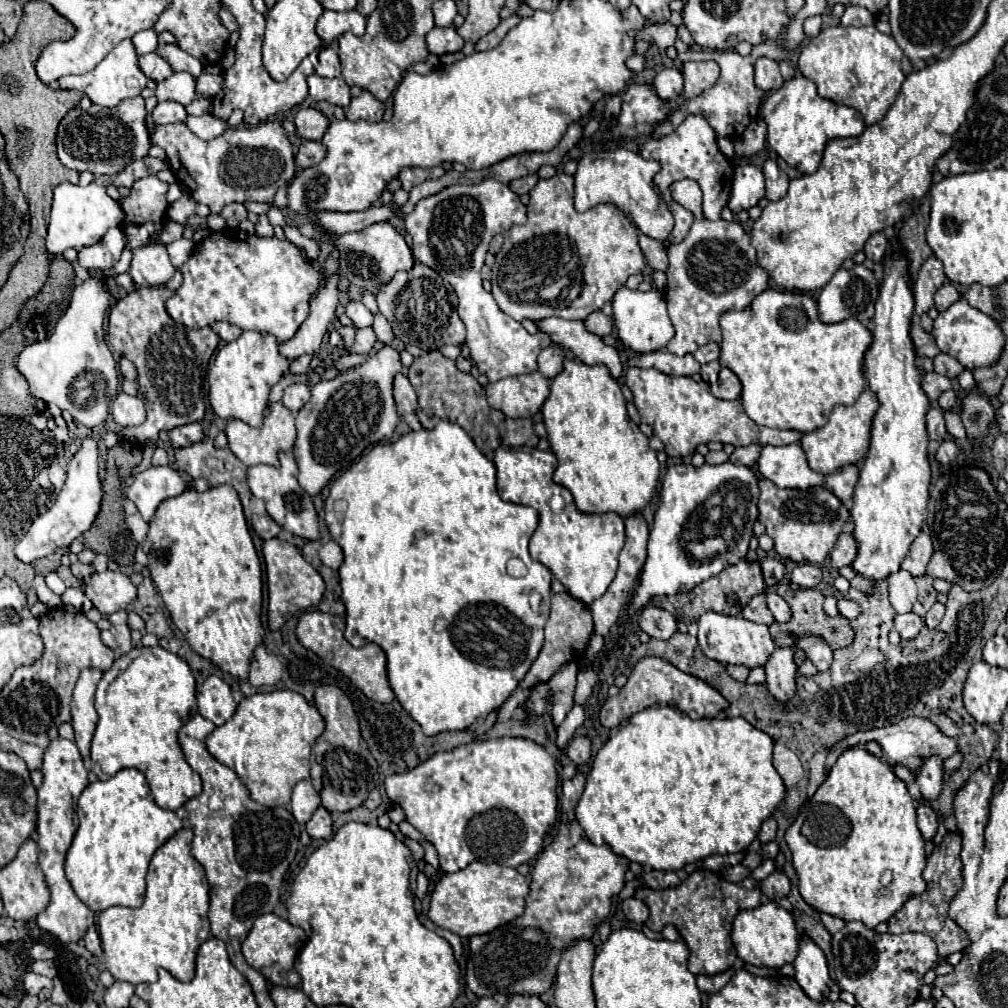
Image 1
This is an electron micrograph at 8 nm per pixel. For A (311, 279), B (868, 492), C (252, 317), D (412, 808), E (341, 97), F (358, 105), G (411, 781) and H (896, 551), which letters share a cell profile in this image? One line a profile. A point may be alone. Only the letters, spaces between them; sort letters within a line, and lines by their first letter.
A C
B H
D G
E
F

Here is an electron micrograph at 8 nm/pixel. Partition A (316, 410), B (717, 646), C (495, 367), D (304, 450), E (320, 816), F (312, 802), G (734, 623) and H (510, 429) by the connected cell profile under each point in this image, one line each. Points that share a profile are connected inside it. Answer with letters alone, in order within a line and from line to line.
A D
B G
C
E
F
H

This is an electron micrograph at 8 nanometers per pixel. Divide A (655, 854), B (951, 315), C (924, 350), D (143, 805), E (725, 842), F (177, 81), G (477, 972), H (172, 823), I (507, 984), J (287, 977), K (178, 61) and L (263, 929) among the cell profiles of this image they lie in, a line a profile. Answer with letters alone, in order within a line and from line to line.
A E
B
C
D H
F
G I
J L
K

